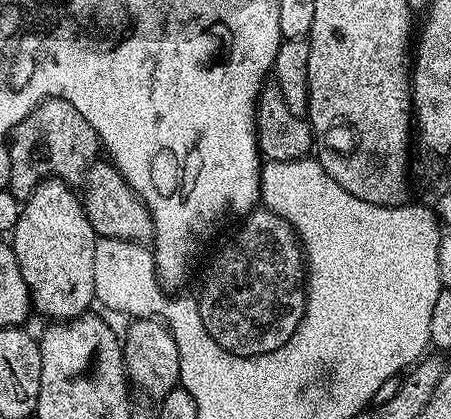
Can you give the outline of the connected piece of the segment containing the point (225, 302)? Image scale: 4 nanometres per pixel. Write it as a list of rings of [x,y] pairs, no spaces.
[[[257,206],[243,217],[236,237],[216,256],[198,291],[202,326],[228,352],[261,356],[286,346],[306,310],[304,249],[296,231],[278,214]]]

